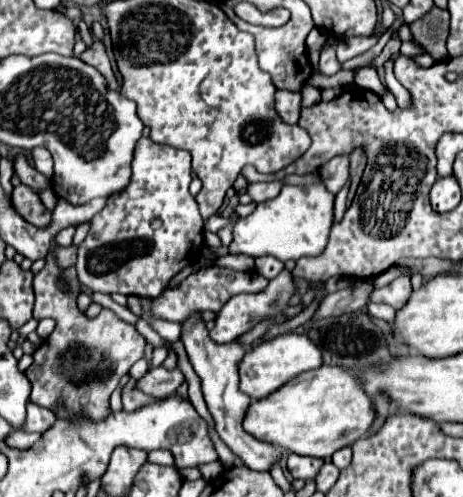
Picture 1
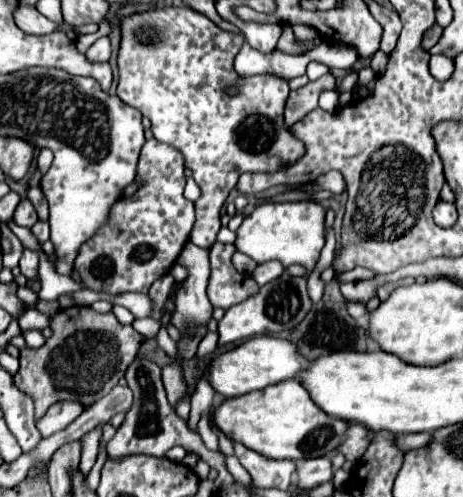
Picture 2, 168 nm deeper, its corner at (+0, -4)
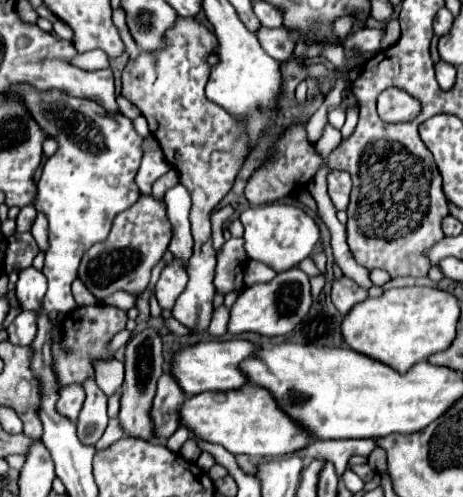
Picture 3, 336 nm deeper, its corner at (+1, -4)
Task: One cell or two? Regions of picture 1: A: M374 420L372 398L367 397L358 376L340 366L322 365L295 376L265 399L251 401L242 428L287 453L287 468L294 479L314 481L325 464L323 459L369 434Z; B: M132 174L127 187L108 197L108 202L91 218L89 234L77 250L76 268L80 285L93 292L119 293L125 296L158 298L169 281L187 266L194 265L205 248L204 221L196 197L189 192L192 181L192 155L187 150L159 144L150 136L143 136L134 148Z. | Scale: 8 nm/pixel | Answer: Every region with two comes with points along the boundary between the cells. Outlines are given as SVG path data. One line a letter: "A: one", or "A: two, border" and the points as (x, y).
A: two, border (287, 453), (292, 452), (298, 455), (308, 455), (322, 459)
B: one

